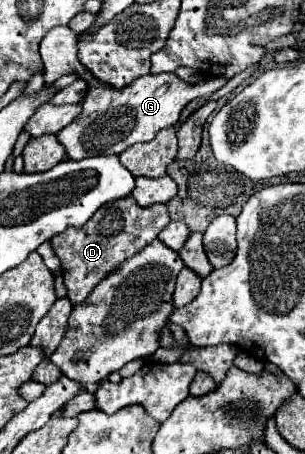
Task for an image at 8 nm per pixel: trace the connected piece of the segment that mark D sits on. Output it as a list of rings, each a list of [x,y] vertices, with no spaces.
[[[125,197],[115,203],[103,205],[85,223],[85,227],[81,229],[71,227],[63,231],[63,235],[55,235],[55,239],[51,239],[51,245],[61,261],[69,301],[73,305],[81,305],[85,297],[99,285],[99,281],[103,281],[125,259],[145,249],[169,221],[171,219],[165,205],[157,203],[151,207],[139,207],[133,197]]]

